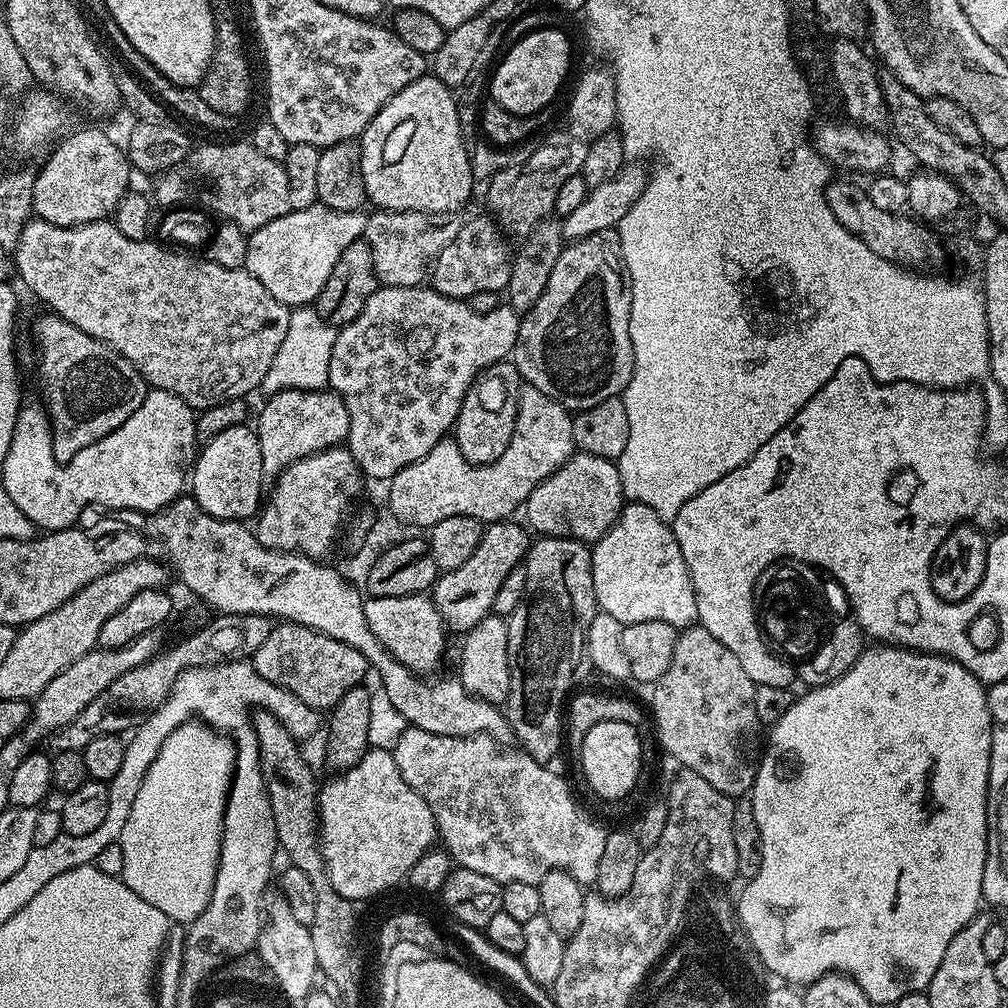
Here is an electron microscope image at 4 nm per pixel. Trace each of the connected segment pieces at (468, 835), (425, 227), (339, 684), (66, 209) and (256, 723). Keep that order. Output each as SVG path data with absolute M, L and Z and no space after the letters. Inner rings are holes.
M408 726L398 738L396 747L391 750L391 754L404 781L424 799L426 806L430 806L430 814L434 814L434 822L436 823L439 839L442 841L442 844L444 840L445 845L443 844L443 847L459 867L466 870L474 870L478 874L486 874L486 878L494 878L504 884L509 884L510 882L530 882L531 884L539 885L540 880L546 878L546 874L550 874L554 870L562 870L563 872L568 872L570 878L574 878L580 884L585 886L595 885L596 875L598 874L598 862L602 859L602 846L604 845L604 837L606 835L605 829L600 829L580 809L580 804L572 797L572 792L568 789L567 782L558 773L551 772L551 767L538 763L523 750L515 750L516 752L508 751L512 750L505 750L491 736L483 734L475 736L447 736L446 734L431 733L430 730Z
M376 210L373 211L373 216L369 215L367 219L364 221L364 234L362 239L366 241L366 243L370 246L370 254L374 258L374 270L376 271L376 279L379 281L381 285L387 286L389 288L415 288L417 285L421 283L420 280L429 275L430 265L435 261L436 255L443 250L444 247L448 245L450 242L450 238L454 238L454 234L457 230L457 225L453 224L428 224L428 220L430 220L429 213L427 212L390 212L387 210Z
M291 622L275 625L267 640L252 655L252 663L260 677L266 678L272 684L302 698L302 702L306 702L306 706L317 710L331 710L342 698L342 694L346 694L346 690L357 687L363 681L360 679L370 672L368 660L362 658L362 654L358 650L354 650L354 646L346 646L346 642L338 642L338 638L330 638L312 628Z
M84 128L67 136L55 145L57 148L45 162L44 169L36 172L32 211L39 219L63 228L95 224L111 217L124 193L129 191L128 157L121 145L119 148L106 133L96 128Z
M260 710L257 716L251 717L252 728L256 732L256 745L260 747L260 769L262 770L262 778L264 779L264 789L268 791L268 801L272 807L272 817L274 818L274 826L276 827L277 845L289 856L291 867L298 868L306 873L314 882L315 894L315 912L314 922L309 925L311 941L314 944L314 954L316 958L317 969L321 975L328 980L329 984L334 988L337 997L352 998L358 992L358 980L350 968L352 956L356 948L356 940L358 938L358 918L354 910L353 901L344 899L327 878L325 870L324 856L321 854L318 844L319 831L319 799L318 799L318 783L314 778L311 768L306 764L304 756L300 753L298 740L295 735L275 716L275 711Z

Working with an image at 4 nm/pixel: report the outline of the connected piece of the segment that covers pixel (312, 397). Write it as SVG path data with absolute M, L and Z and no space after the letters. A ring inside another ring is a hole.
M286 390L267 397L260 417L254 423L254 431L262 450L262 470L265 481L275 481L294 462L323 448L343 445L348 438L350 418L342 398L331 390L307 392Z

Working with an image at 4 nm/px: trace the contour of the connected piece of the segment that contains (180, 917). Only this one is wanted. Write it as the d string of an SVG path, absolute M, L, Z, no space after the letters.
M189 722L179 724L166 738L166 742L160 744L158 754L154 762L146 770L146 778L135 795L134 802L130 808L130 818L122 830L118 843L122 846L123 874L120 877L127 891L138 894L140 898L149 902L168 916L173 923L182 922L189 924L202 914L209 904L210 894L213 892L213 882L216 877L216 870L220 859L220 838L222 835L222 821L224 819L224 805L228 803L228 790L232 787L232 773L236 771L236 749L233 741L227 735L213 730L200 722Z

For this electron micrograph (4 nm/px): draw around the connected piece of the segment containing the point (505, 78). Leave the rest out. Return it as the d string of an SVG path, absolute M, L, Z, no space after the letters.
M540 28L537 32L526 33L508 53L506 52L499 57L491 73L491 99L498 106L510 110L510 114L535 116L543 113L543 108L559 94L560 87L568 76L572 48L568 45L567 34L556 28Z

